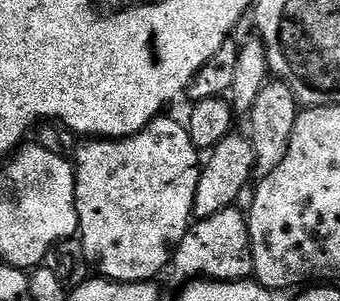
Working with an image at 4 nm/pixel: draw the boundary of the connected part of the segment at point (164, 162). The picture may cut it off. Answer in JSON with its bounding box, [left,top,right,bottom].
[74,115,202,284]

